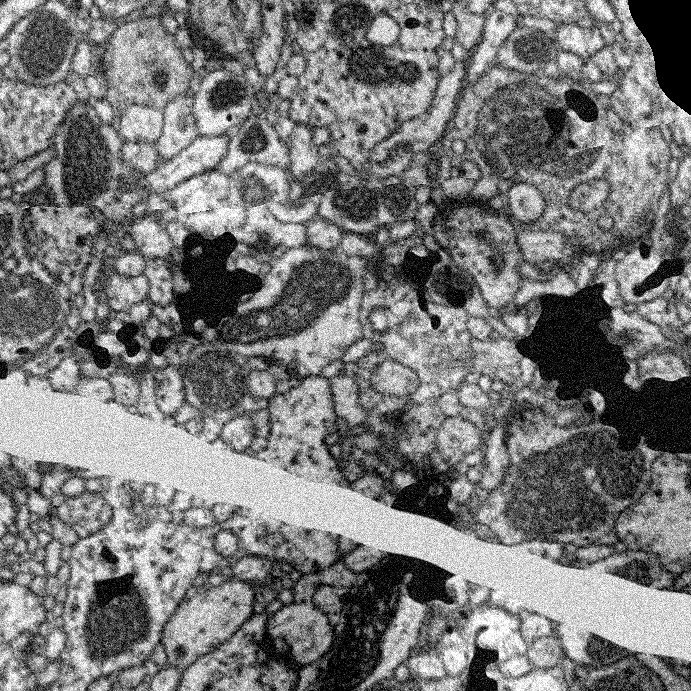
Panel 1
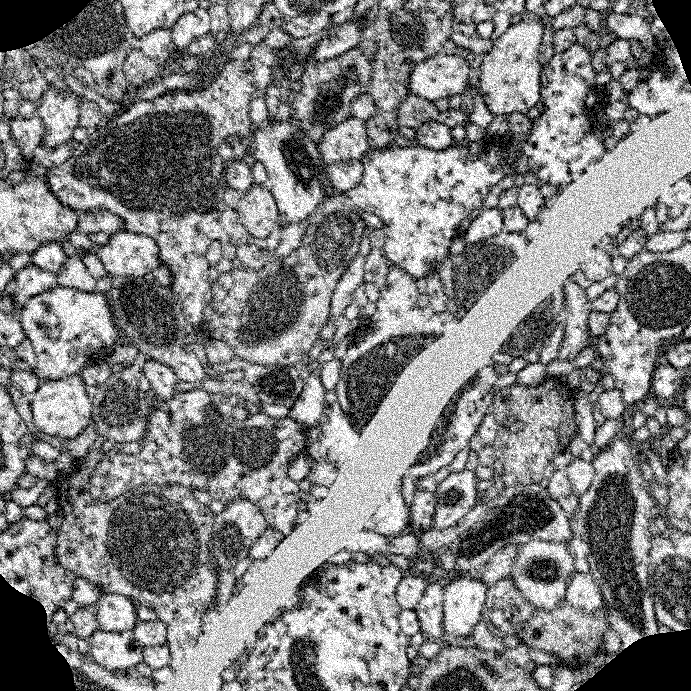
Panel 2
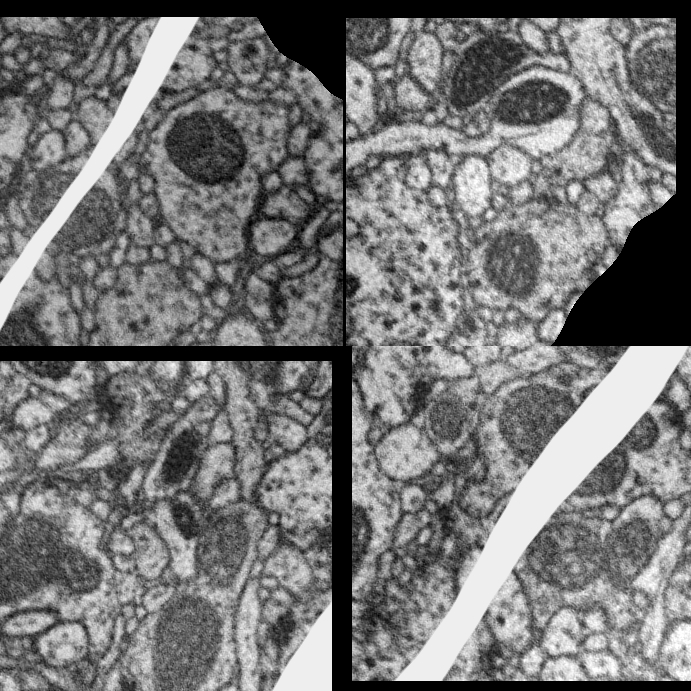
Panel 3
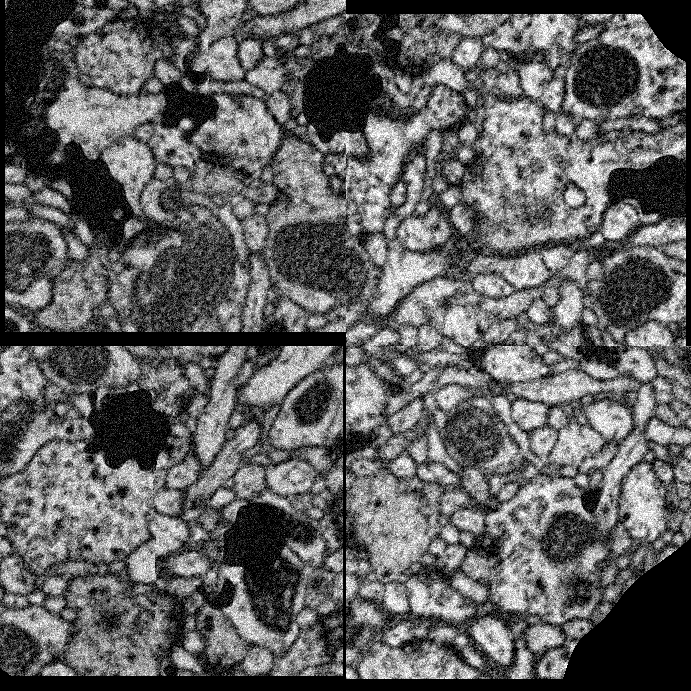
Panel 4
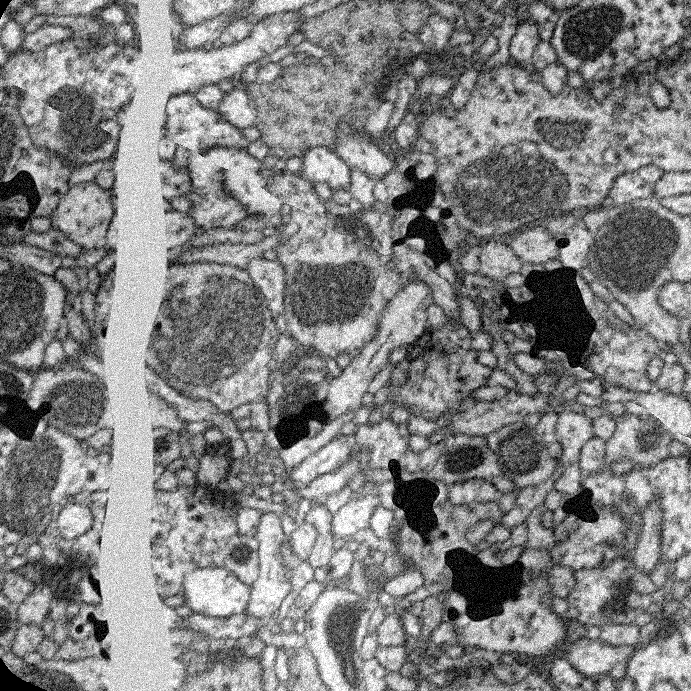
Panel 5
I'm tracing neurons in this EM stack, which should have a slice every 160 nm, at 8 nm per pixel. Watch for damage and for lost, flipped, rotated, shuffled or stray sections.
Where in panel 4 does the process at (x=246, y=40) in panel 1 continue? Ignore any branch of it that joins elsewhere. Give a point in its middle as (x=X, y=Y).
(x=122, y=651)

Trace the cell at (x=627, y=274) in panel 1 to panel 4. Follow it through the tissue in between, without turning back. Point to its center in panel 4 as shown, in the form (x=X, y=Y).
(x=127, y=166)

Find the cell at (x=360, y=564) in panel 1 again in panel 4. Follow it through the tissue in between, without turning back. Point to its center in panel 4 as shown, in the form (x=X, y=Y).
(x=527, y=271)

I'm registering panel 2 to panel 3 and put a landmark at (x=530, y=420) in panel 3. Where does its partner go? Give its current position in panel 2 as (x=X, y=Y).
(x=195, y=439)

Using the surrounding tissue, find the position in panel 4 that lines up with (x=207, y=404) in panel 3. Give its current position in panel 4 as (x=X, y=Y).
(x=575, y=240)

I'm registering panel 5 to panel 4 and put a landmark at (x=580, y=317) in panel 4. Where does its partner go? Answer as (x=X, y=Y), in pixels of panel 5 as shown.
(x=590, y=278)

